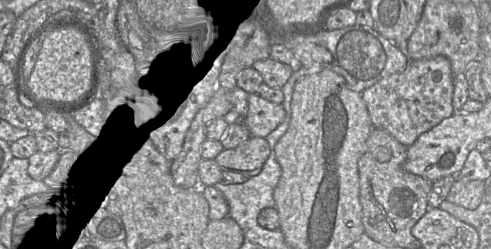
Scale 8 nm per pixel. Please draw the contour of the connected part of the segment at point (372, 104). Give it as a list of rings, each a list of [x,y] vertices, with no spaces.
[[[436,56],[429,59],[410,60],[408,67],[399,73],[385,77],[374,85],[361,92],[373,128],[387,131],[399,143],[409,147],[418,136],[437,124],[443,119],[452,116],[455,111],[452,105],[454,91],[454,76],[449,60],[444,56]]]

